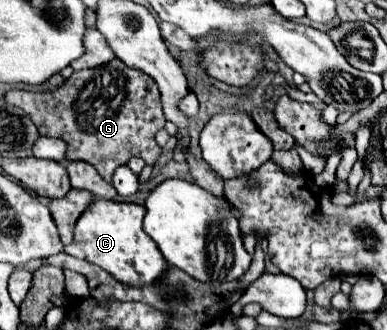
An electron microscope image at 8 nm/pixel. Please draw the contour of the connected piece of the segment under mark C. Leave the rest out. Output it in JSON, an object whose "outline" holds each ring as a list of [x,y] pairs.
{"outline":[[[95,199],[89,205],[89,209],[85,209],[85,213],[79,217],[75,225],[73,243],[67,245],[63,251],[77,259],[85,259],[89,263],[99,265],[101,269],[111,273],[117,281],[123,281],[131,287],[147,285],[157,277],[161,277],[161,273],[167,267],[167,261],[157,249],[155,241],[151,241],[151,237],[143,231],[141,227],[143,215],[145,215],[143,205],[117,203],[111,199]]]}

